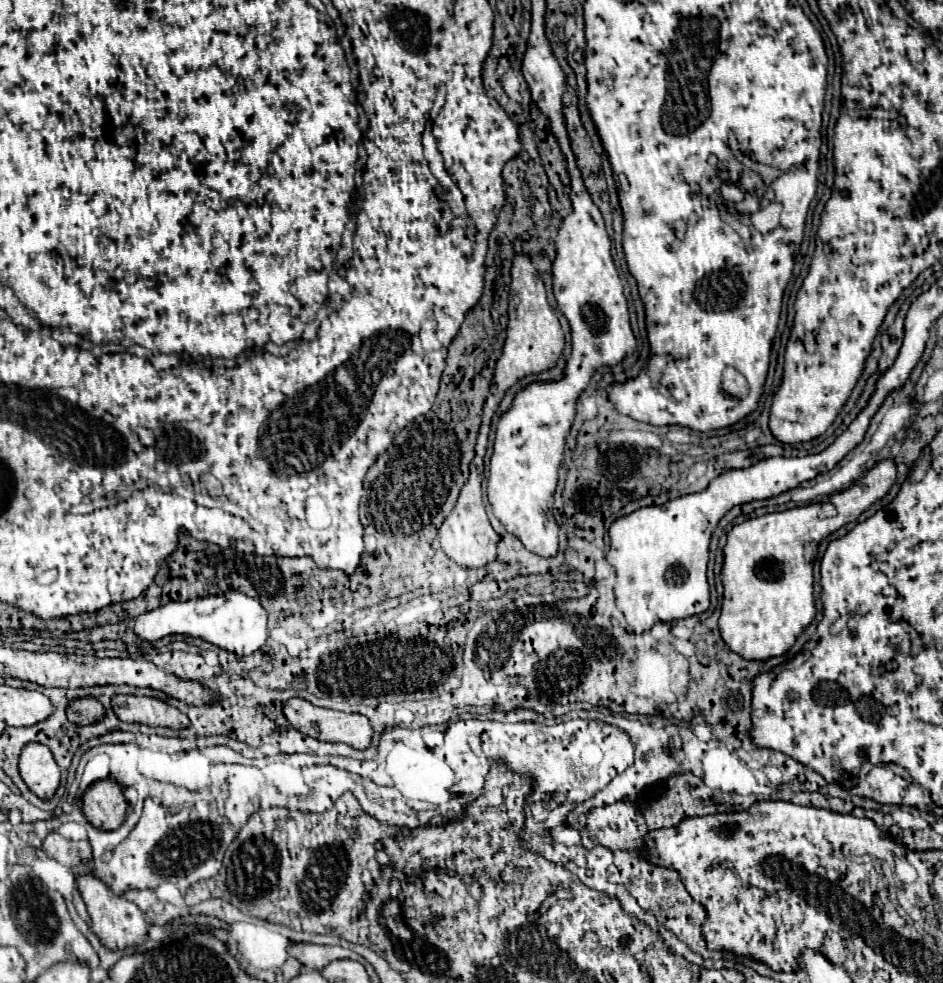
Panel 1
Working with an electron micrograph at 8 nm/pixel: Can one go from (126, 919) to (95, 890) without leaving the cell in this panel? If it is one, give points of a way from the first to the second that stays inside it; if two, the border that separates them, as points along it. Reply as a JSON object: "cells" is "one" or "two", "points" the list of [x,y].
{"cells":"one","points":[[109,904]]}

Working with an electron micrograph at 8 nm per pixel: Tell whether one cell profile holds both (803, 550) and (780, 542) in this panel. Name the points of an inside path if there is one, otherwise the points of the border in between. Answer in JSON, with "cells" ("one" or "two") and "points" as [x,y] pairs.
{"cells":"one","points":[[790,549]]}

